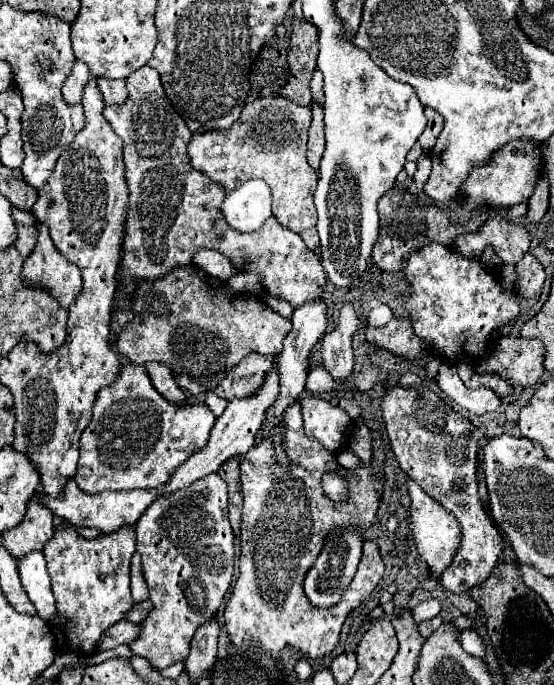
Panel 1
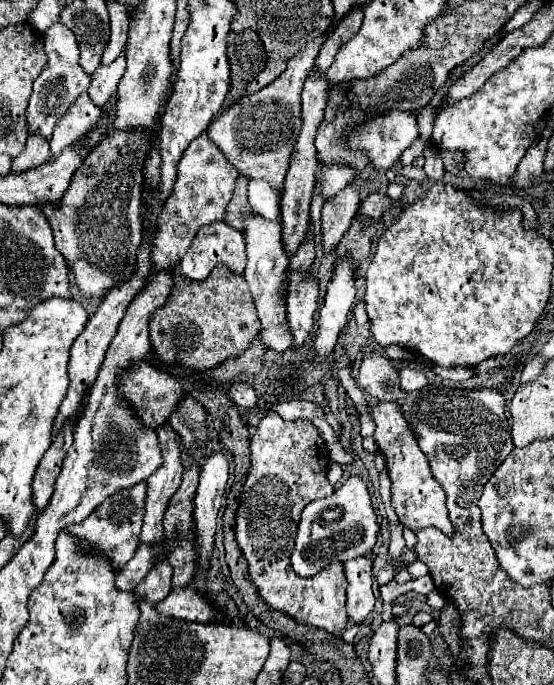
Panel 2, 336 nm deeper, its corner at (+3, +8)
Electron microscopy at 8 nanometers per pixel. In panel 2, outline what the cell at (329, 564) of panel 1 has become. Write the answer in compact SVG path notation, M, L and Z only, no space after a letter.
M352 474L332 496L314 500L302 510L298 524L296 548L292 552L292 568L298 576L310 578L322 570L322 560L334 560L336 556L348 556L348 560L366 556L376 544L378 522L372 510L366 482Z

